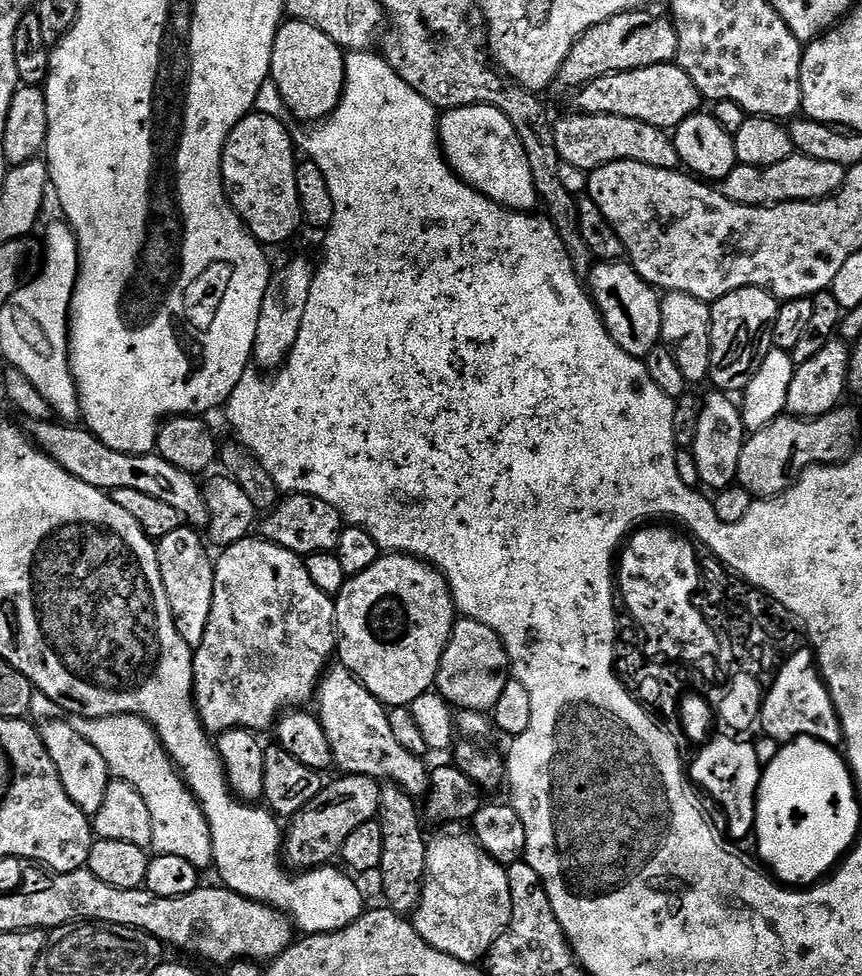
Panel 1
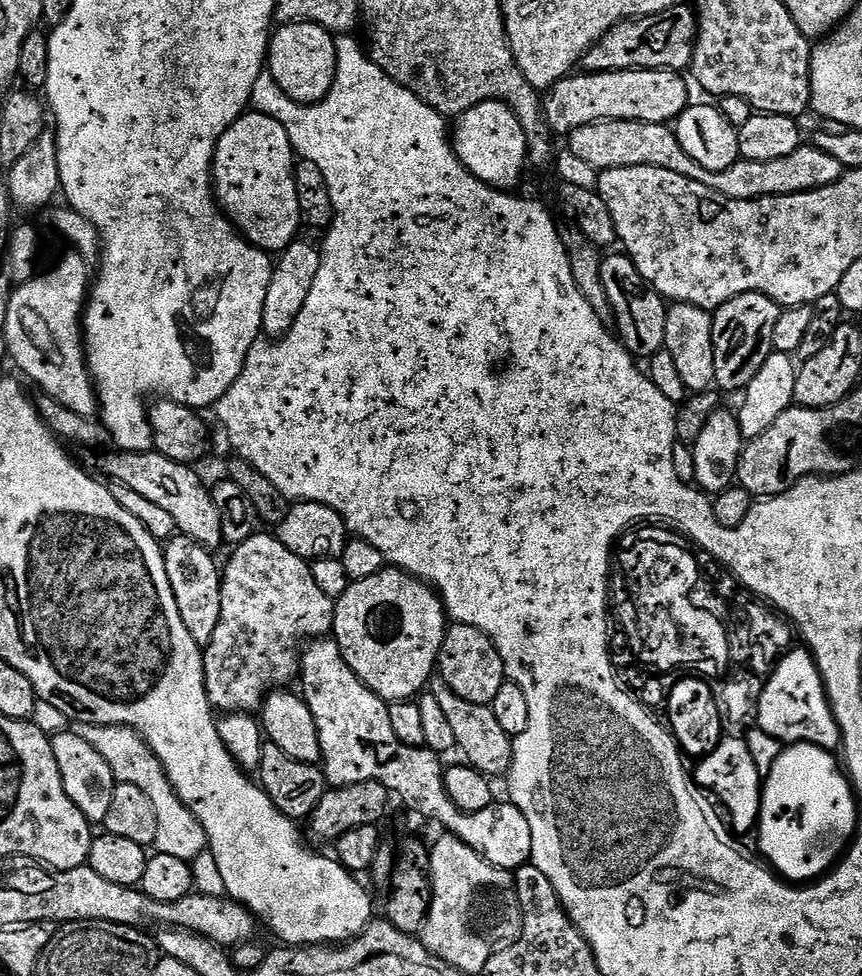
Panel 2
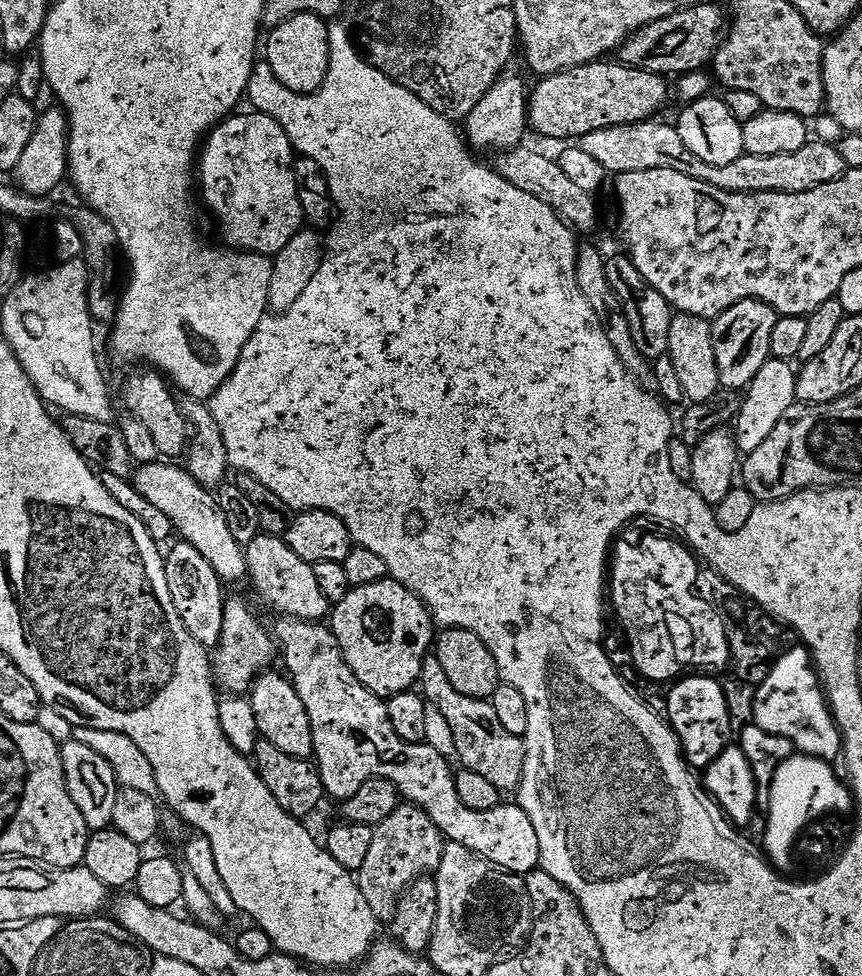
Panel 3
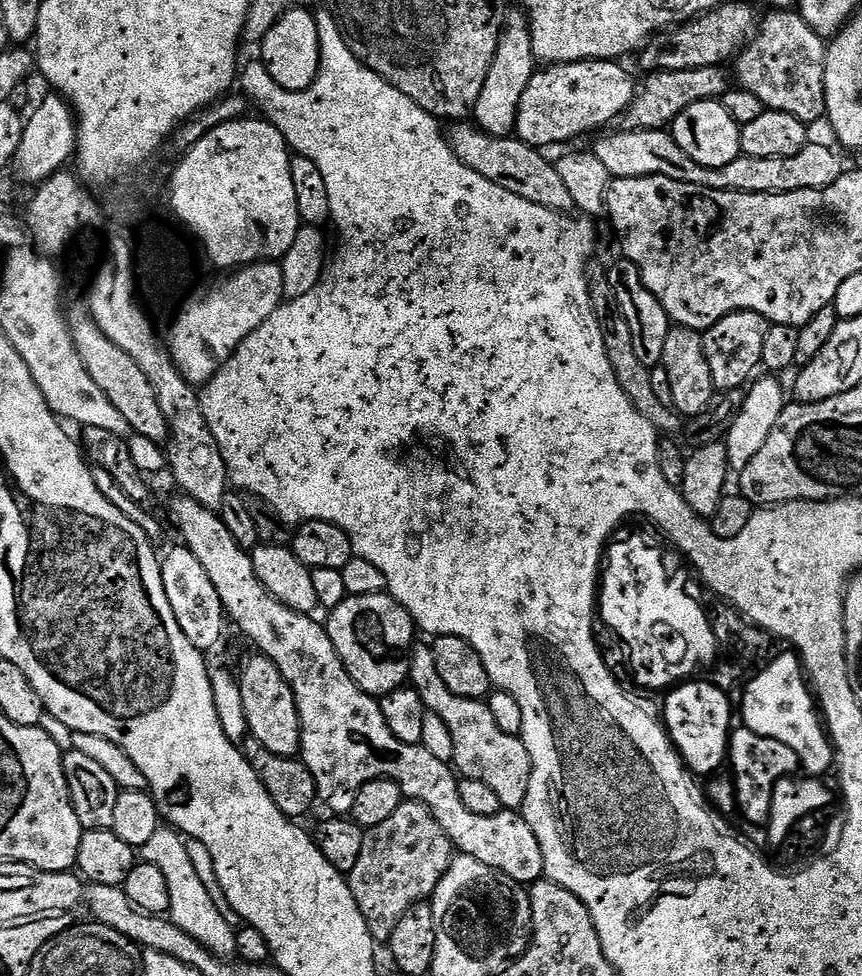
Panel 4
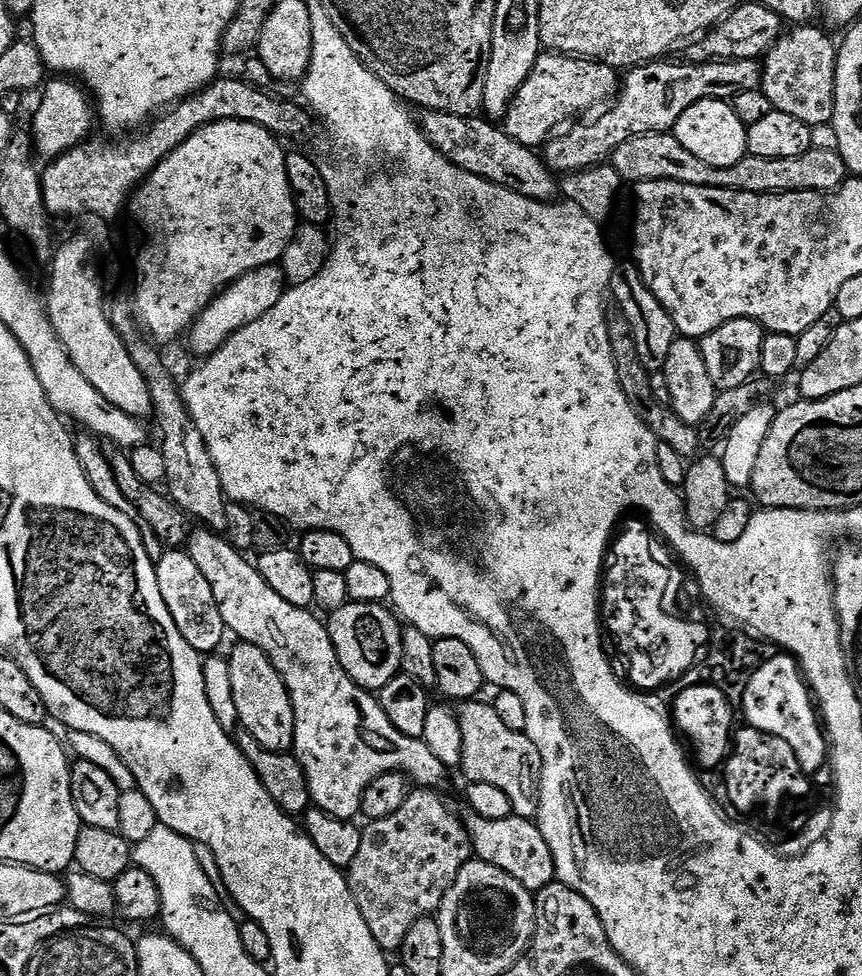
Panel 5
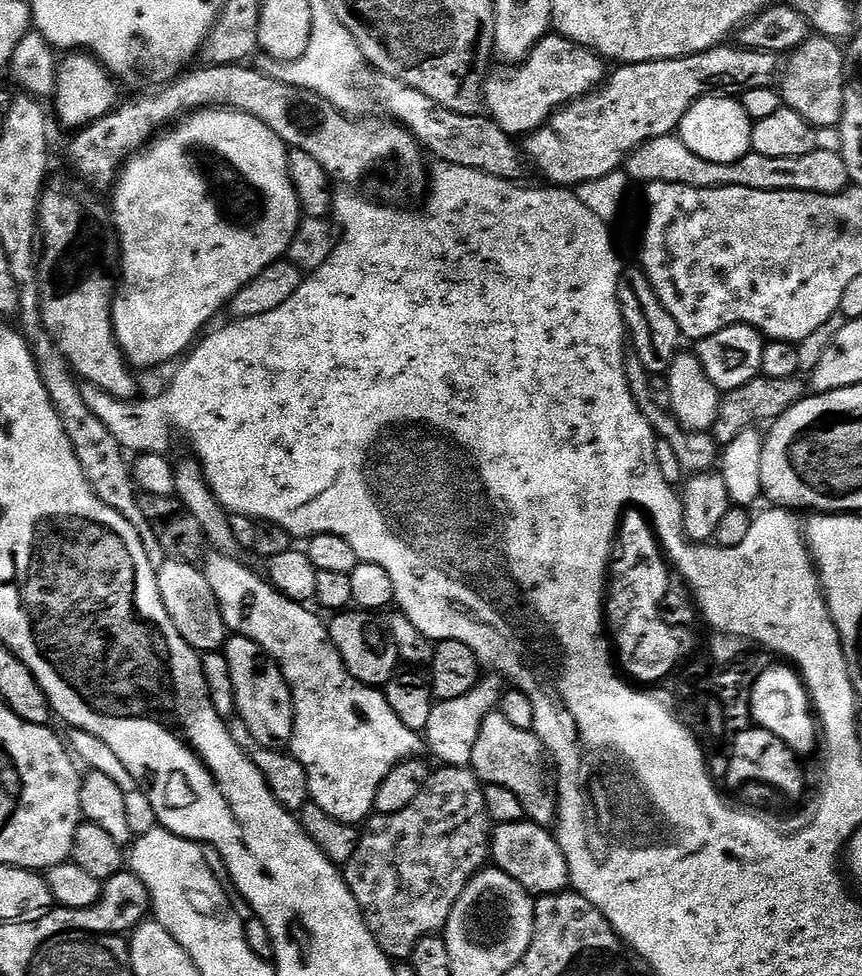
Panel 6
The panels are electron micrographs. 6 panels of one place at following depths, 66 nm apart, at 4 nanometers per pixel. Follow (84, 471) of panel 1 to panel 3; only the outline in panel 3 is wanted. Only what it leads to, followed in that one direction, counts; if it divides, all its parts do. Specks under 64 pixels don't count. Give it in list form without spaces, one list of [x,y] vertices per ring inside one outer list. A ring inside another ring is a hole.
[[[153,462],[140,464],[134,472],[134,483],[138,494],[150,502],[166,518],[170,518],[175,535],[181,541],[189,543],[198,550],[214,568],[221,580],[244,580],[248,575],[248,567],[244,558],[245,549],[234,542],[234,534],[230,534],[230,526],[226,523],[226,514],[222,514],[217,497],[209,489],[200,485],[191,476],[187,467],[175,468],[172,462]]]

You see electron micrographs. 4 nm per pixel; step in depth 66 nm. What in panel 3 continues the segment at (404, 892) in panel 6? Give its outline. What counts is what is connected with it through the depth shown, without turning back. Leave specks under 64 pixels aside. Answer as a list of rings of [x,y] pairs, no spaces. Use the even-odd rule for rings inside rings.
[[[407,802],[401,803],[394,814],[386,818],[386,822],[375,825],[372,833],[374,838],[370,841],[366,862],[360,867],[358,883],[362,898],[366,898],[366,906],[370,906],[376,921],[389,922],[394,918],[404,892],[416,880],[436,873],[446,841],[431,818],[416,805]]]

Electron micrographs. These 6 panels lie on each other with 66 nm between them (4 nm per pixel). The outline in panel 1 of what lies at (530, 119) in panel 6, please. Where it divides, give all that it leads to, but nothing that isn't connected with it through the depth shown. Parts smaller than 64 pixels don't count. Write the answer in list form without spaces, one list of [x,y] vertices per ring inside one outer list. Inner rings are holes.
[[[675,62],[659,64],[658,66],[646,66],[629,72],[615,72],[609,76],[603,76],[575,93],[574,100],[576,100],[577,109],[580,112],[589,112],[592,116],[625,116],[665,130],[674,130],[686,118],[697,115],[701,111],[700,104],[702,105],[702,97],[698,86],[694,86],[690,74],[686,70],[682,70],[679,64]]]

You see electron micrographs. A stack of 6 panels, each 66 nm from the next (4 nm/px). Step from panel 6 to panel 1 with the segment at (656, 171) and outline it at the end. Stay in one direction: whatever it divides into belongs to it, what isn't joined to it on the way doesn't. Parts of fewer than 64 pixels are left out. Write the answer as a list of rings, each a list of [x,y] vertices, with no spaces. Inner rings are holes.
[[[589,112],[575,115],[564,116],[554,124],[558,154],[570,166],[591,170],[619,160],[637,160],[655,168],[675,169],[680,164],[673,137],[665,129],[625,116],[592,116]],[[793,154],[778,166],[755,168],[737,164],[726,179],[719,181],[718,191],[739,204],[788,204],[791,200],[823,200],[844,184],[846,168],[834,162],[818,162],[809,156]]]

